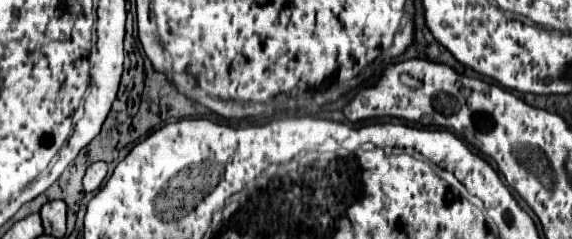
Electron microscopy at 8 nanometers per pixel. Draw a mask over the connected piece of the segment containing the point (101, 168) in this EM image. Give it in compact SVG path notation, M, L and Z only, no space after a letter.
M95 162L95 164L91 164L89 170L87 170L87 174L85 174L85 178L83 178L83 188L85 188L85 192L97 190L97 188L103 184L105 176L107 176L107 164L105 164L105 162Z

